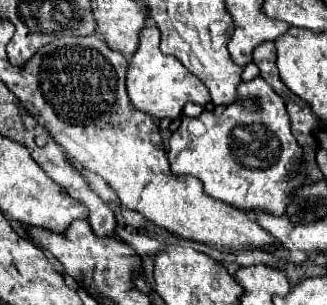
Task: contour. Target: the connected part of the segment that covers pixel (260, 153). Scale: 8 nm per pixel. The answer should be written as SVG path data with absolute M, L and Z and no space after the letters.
M256 77L254 81L242 83L238 89L244 97L256 95L262 111L250 113L240 103L232 103L222 115L210 111L204 111L198 117L184 115L182 125L170 137L170 169L176 175L198 177L210 197L226 201L238 209L264 209L274 215L284 215L290 195L308 179L302 173L298 173L296 179L290 179L290 173L304 165L302 147L290 131L290 119L282 99L266 81Z

